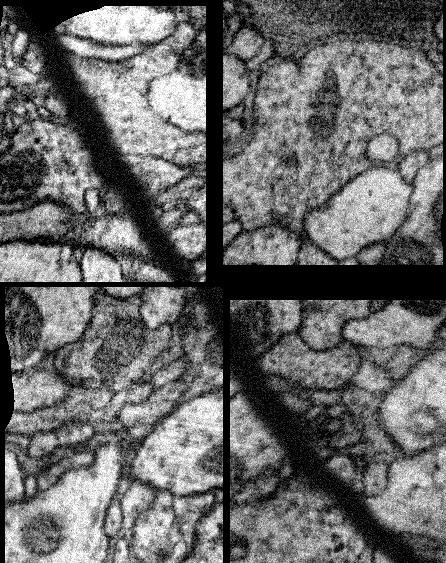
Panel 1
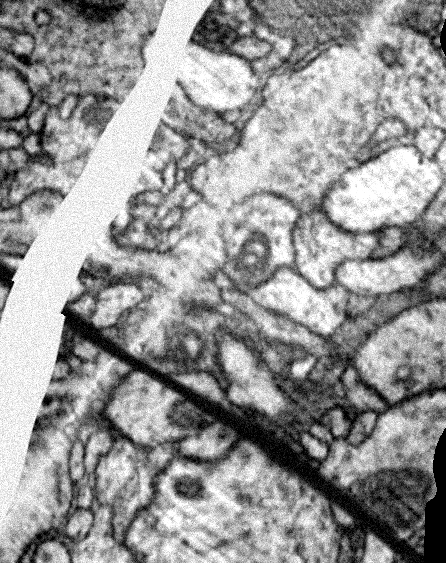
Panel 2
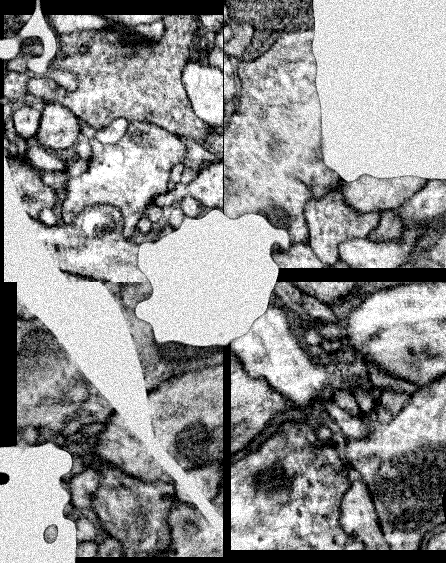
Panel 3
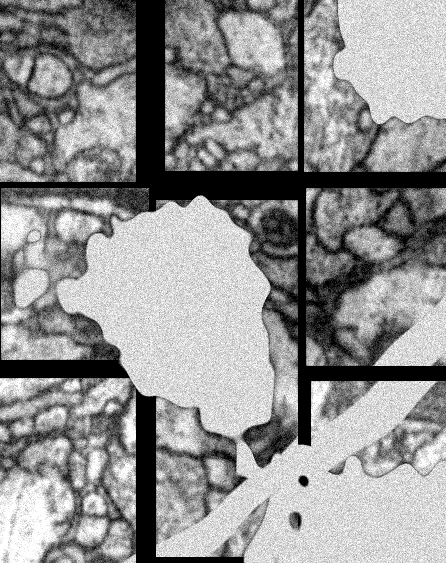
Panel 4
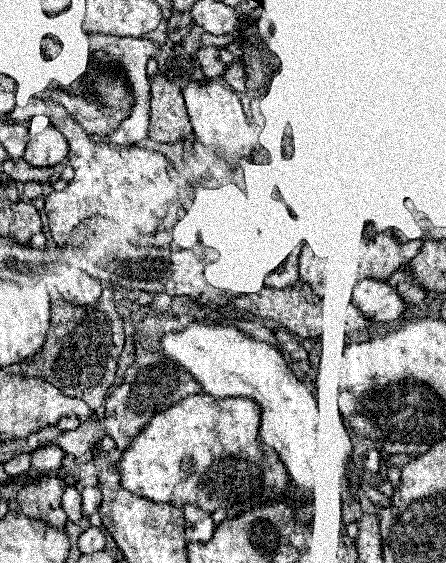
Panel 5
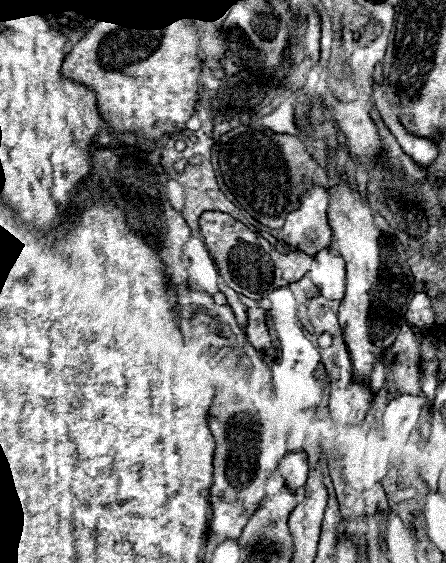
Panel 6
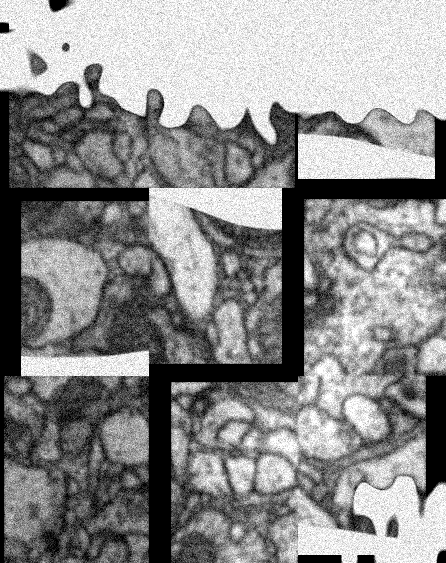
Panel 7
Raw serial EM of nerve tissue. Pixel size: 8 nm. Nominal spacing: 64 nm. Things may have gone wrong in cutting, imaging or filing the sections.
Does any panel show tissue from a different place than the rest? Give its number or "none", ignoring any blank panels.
6

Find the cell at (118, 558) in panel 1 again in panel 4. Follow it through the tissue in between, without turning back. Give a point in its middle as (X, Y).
(94, 505)

